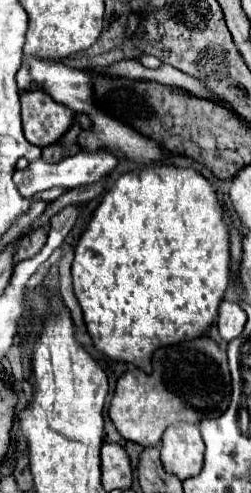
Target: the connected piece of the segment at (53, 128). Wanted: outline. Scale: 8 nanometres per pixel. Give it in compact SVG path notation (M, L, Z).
M34 89L20 95L22 101L22 127L26 139L36 147L56 143L74 121L74 111L56 103L48 93Z

